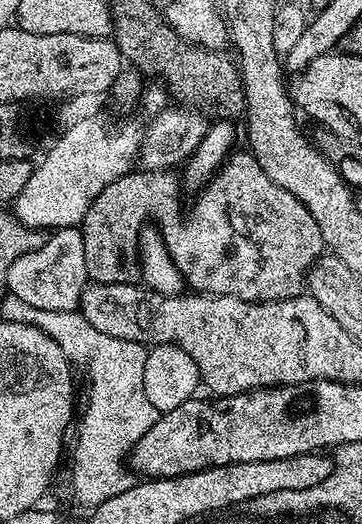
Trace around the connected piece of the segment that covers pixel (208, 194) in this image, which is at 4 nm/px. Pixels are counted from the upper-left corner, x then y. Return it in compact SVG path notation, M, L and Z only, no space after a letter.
M237 151L226 158L209 181L212 182L192 205L187 217L183 217L179 181L169 170L164 167L124 173L110 181L93 199L81 222L81 258L86 272L96 282L119 286L140 276L139 238L148 224L146 221L151 220L149 222L154 223L162 234L184 282L196 292L235 296L255 302L287 299L302 294L308 270L317 259L317 253L311 246L320 246L320 229L301 201L275 185L249 151Z

